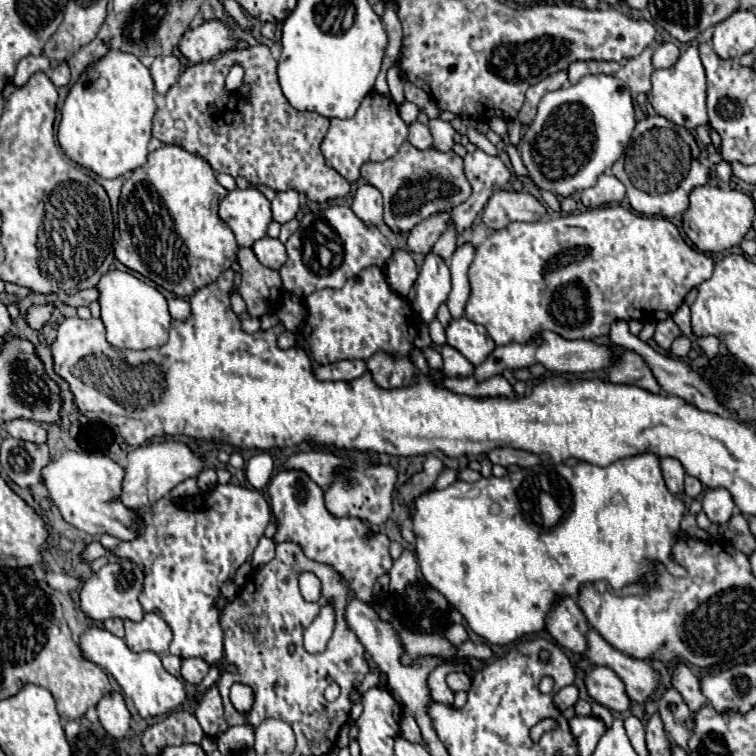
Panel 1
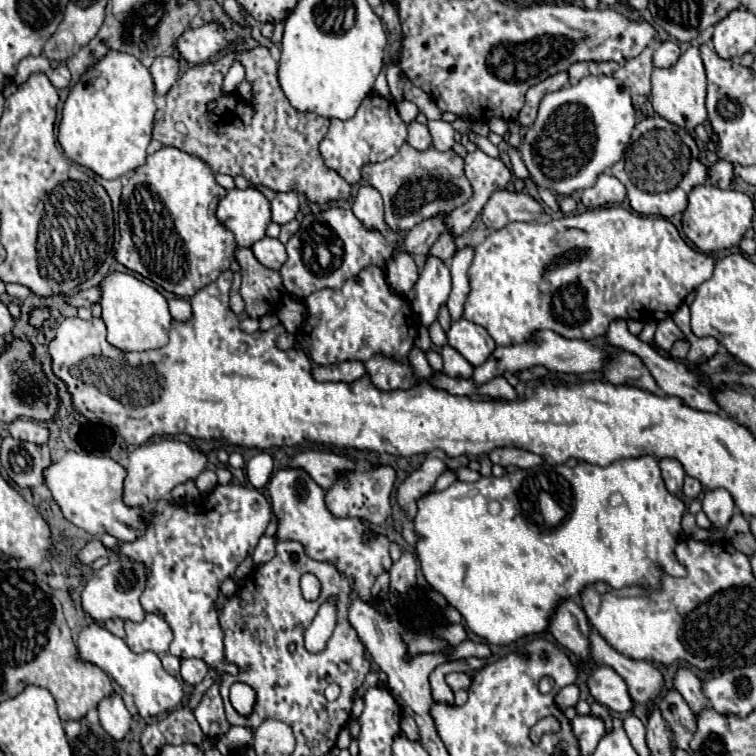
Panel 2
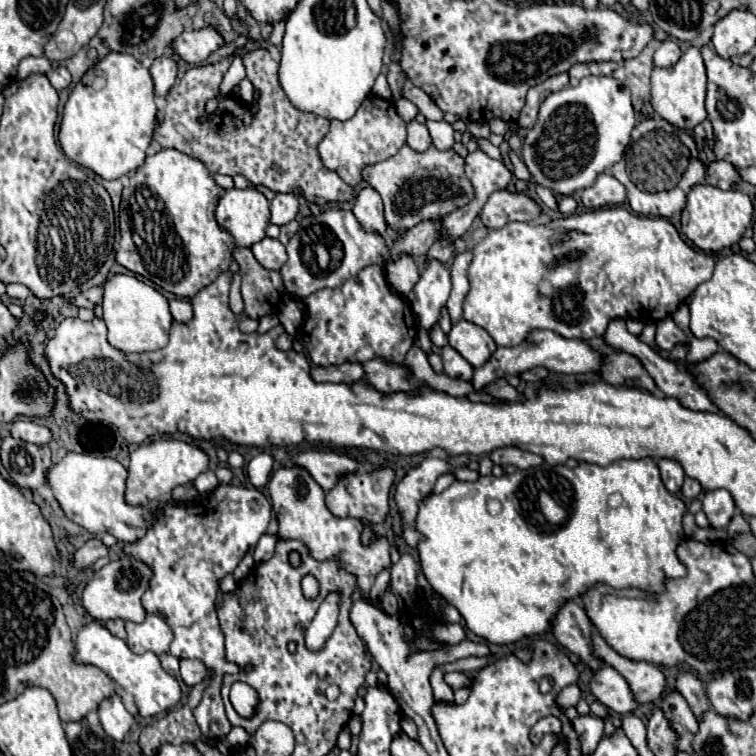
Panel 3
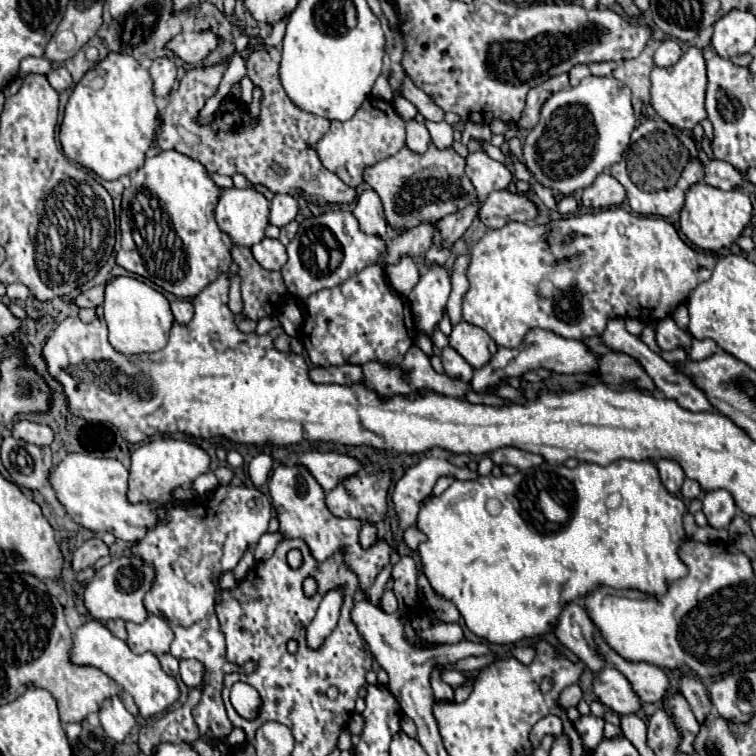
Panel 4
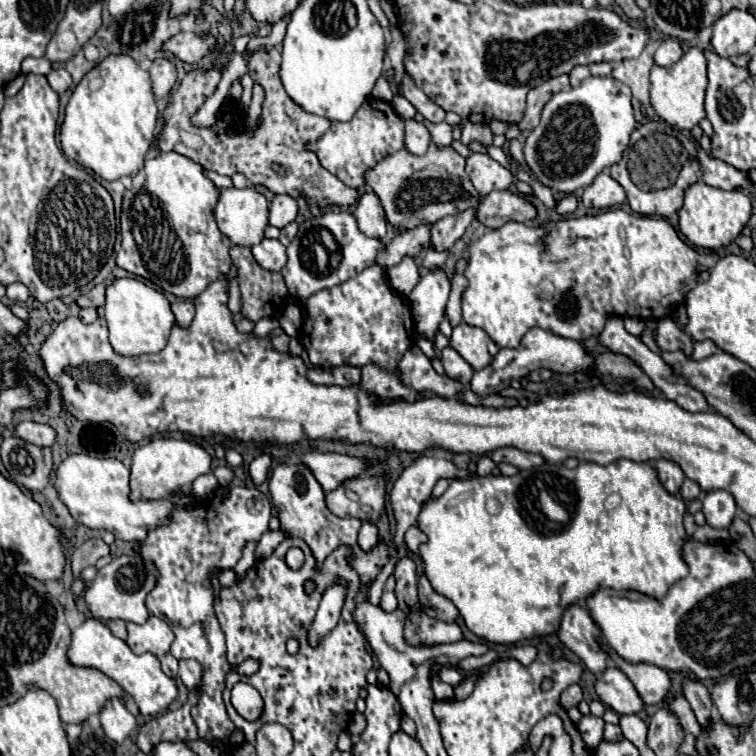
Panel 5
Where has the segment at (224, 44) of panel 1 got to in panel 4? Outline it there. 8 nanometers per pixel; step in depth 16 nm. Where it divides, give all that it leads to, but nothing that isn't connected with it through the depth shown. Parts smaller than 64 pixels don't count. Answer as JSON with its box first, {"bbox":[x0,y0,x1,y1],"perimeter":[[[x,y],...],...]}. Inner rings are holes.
{"bbox":[166,32,218,64],"perimeter":[[[180,32],[174,36],[166,48],[174,52],[178,58],[182,58],[188,64],[198,64],[202,58],[206,58],[214,48],[218,46],[218,38],[212,32],[196,34],[196,32]]]}

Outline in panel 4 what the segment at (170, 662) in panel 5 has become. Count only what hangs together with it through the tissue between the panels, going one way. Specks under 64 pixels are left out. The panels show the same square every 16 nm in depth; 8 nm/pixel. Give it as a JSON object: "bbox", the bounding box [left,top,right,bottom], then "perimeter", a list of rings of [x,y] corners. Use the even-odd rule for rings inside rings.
{"bbox":[160,654,178,678],"perimeter":[[[172,654],[160,656],[160,662],[162,662],[162,670],[164,670],[168,676],[172,676],[172,678],[178,676],[178,660],[176,660]]]}

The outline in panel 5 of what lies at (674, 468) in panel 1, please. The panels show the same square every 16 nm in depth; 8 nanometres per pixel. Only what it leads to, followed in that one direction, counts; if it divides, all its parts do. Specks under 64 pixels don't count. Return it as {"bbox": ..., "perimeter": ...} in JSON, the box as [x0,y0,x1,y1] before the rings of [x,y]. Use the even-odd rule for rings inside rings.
{"bbox":[654,460,684,494],"perimeter":[[[656,460],[654,462],[654,470],[658,474],[660,484],[666,488],[666,492],[676,494],[680,490],[682,480],[684,480],[684,472],[680,470],[678,464],[674,464],[670,460]]]}

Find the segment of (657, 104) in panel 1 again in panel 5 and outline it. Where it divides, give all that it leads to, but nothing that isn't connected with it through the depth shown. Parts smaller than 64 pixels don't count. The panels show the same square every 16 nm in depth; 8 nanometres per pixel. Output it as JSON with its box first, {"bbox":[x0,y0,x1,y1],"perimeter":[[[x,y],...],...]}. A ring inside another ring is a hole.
{"bbox":[650,48,708,130],"perimeter":[[[690,48],[676,64],[662,68],[654,66],[650,74],[650,104],[656,114],[670,126],[678,130],[692,130],[702,118],[704,112],[704,92],[708,86],[706,76],[706,56],[700,48]]]}

